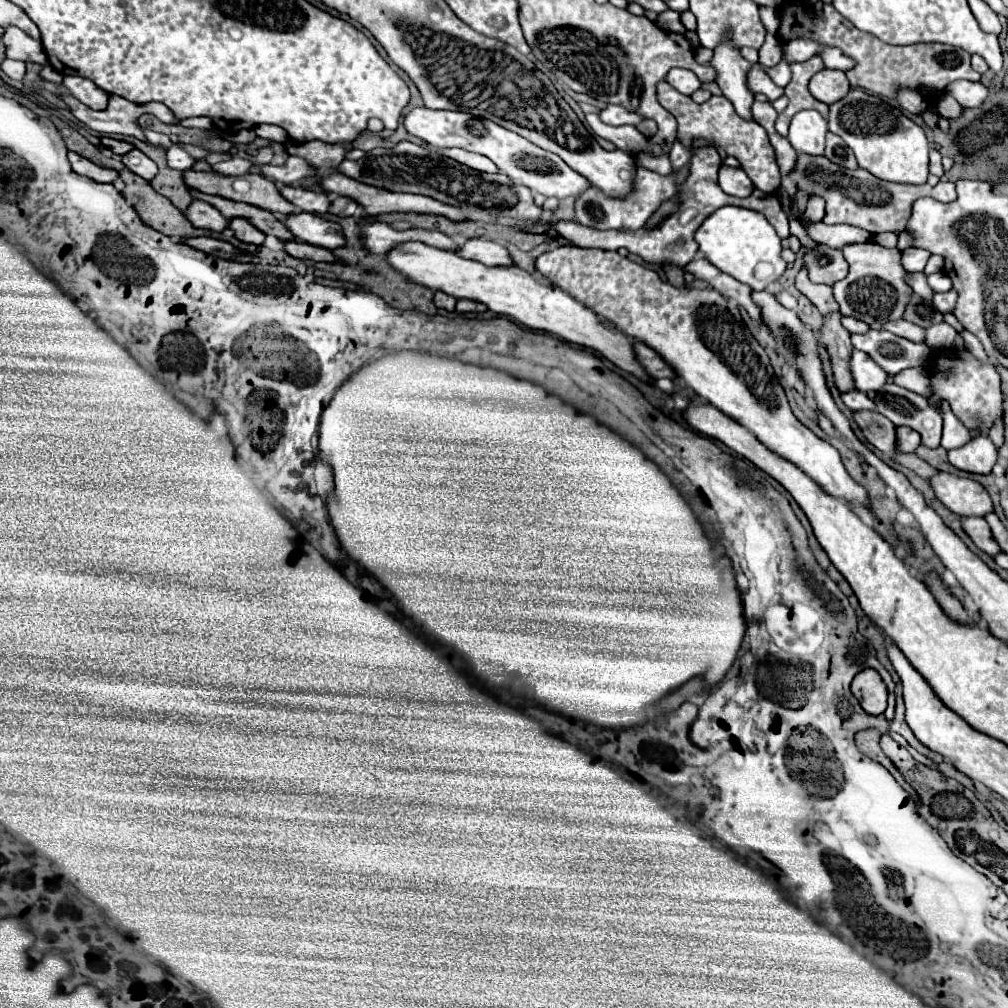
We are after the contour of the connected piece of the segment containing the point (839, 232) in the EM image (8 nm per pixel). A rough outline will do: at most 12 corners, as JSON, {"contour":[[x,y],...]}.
{"contour":[[813,223],[805,229],[817,243],[833,249],[871,239],[859,227]]}

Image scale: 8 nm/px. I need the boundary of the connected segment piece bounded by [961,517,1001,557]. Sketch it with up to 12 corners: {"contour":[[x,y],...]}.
{"contour":[[963,517],[965,533],[991,557],[1001,553],[985,519]]}

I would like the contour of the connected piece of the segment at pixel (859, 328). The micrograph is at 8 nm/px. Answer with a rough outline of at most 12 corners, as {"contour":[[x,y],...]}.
{"contour":[[841,317],[843,327],[849,333],[865,333],[869,331],[869,325],[851,319]]}

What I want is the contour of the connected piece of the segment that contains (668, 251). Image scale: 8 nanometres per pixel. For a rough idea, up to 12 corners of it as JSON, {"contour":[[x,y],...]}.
{"contour":[[695,149],[679,211],[647,231],[595,231],[557,221],[579,247],[625,247],[647,263],[685,267],[695,231],[723,205],[717,149]]}

